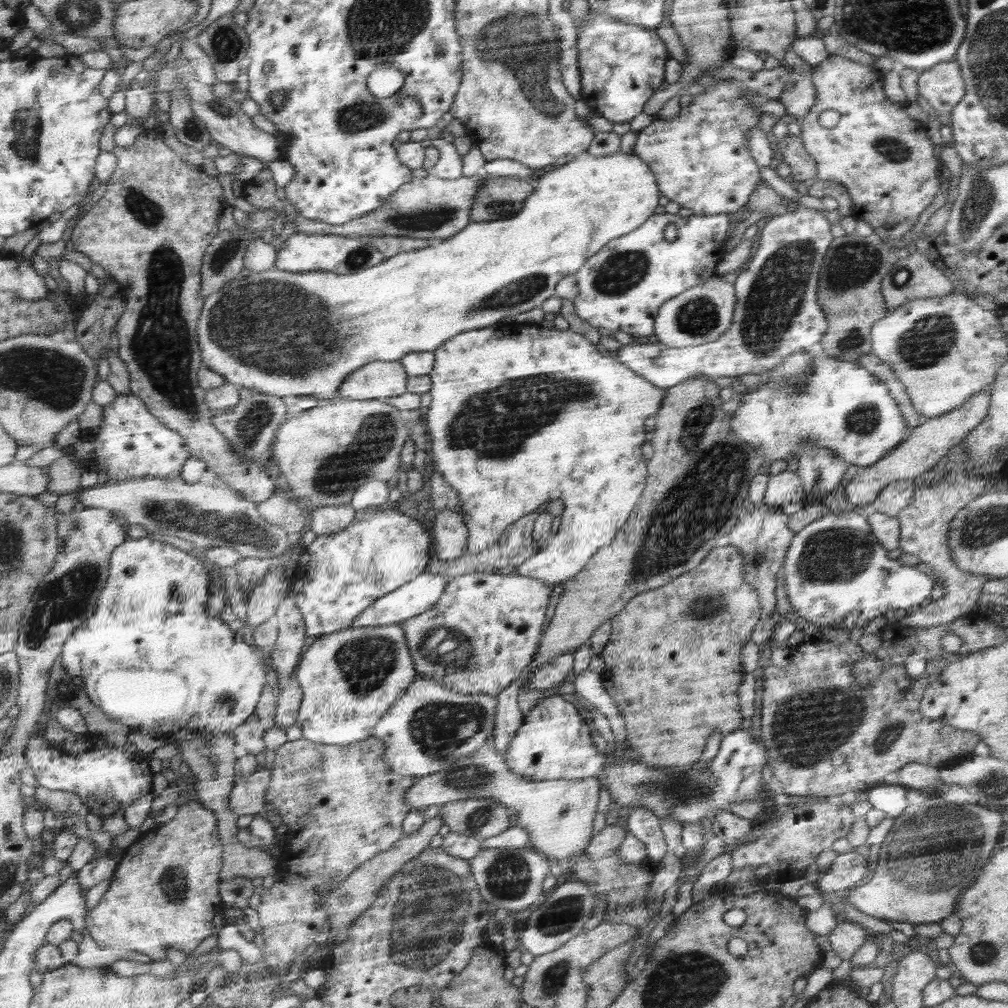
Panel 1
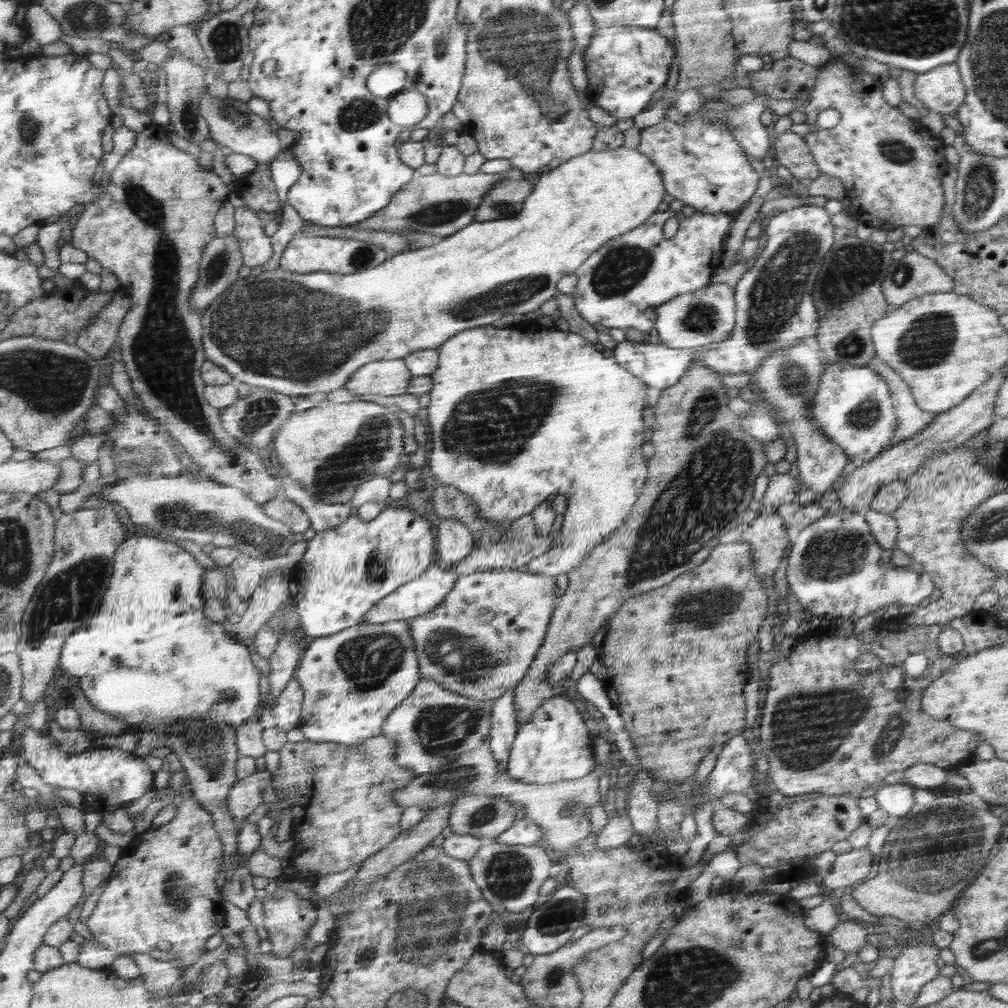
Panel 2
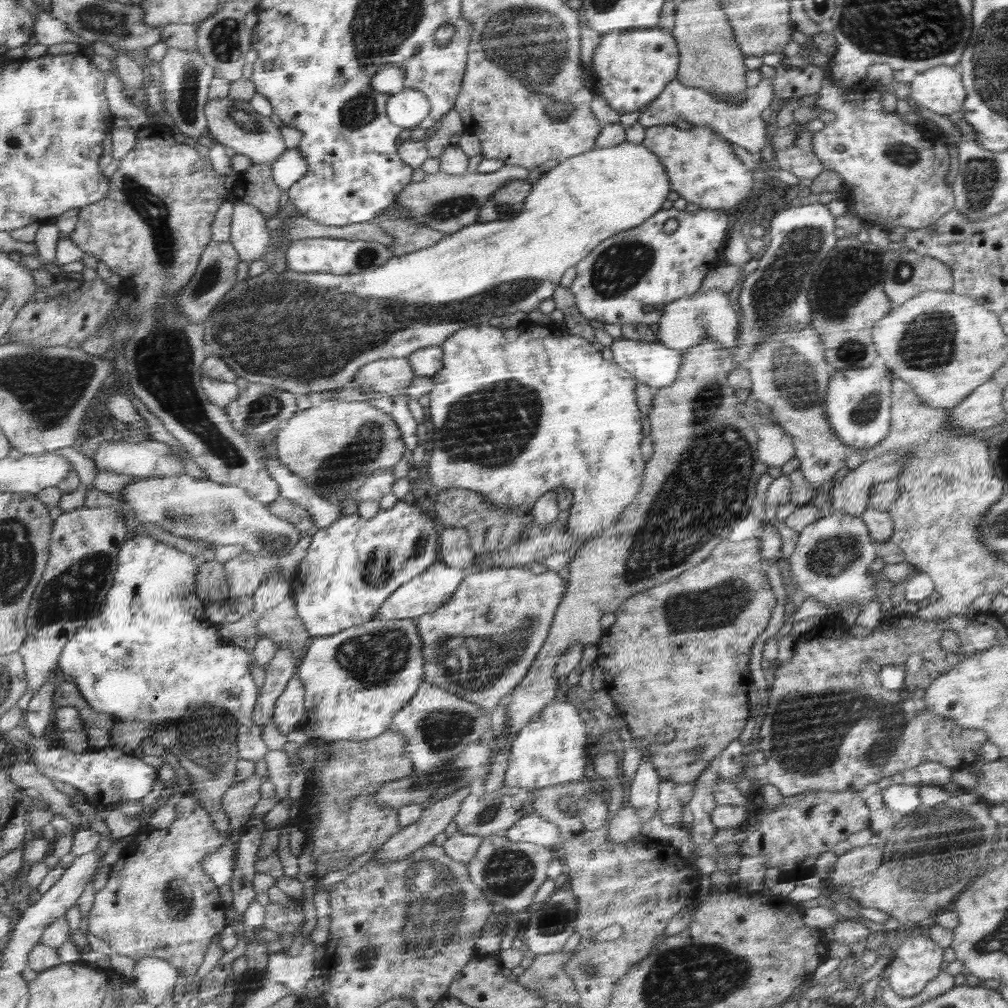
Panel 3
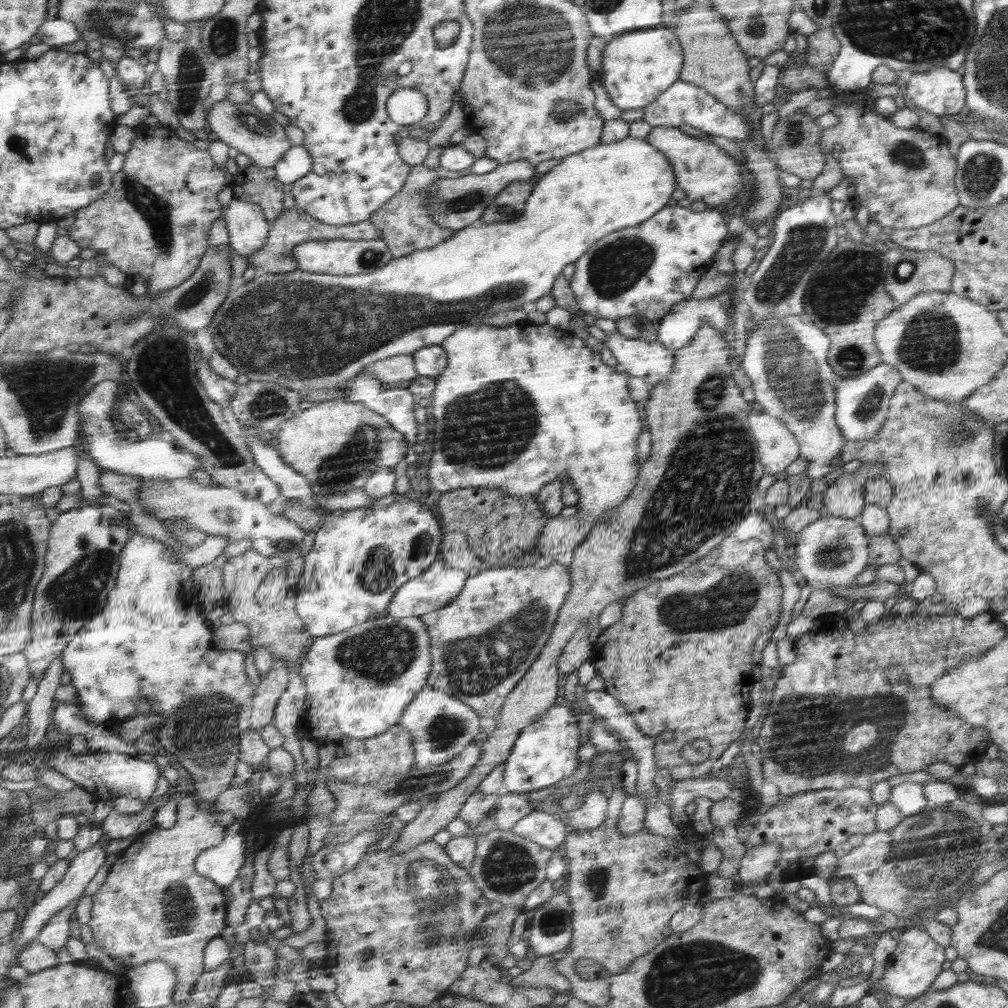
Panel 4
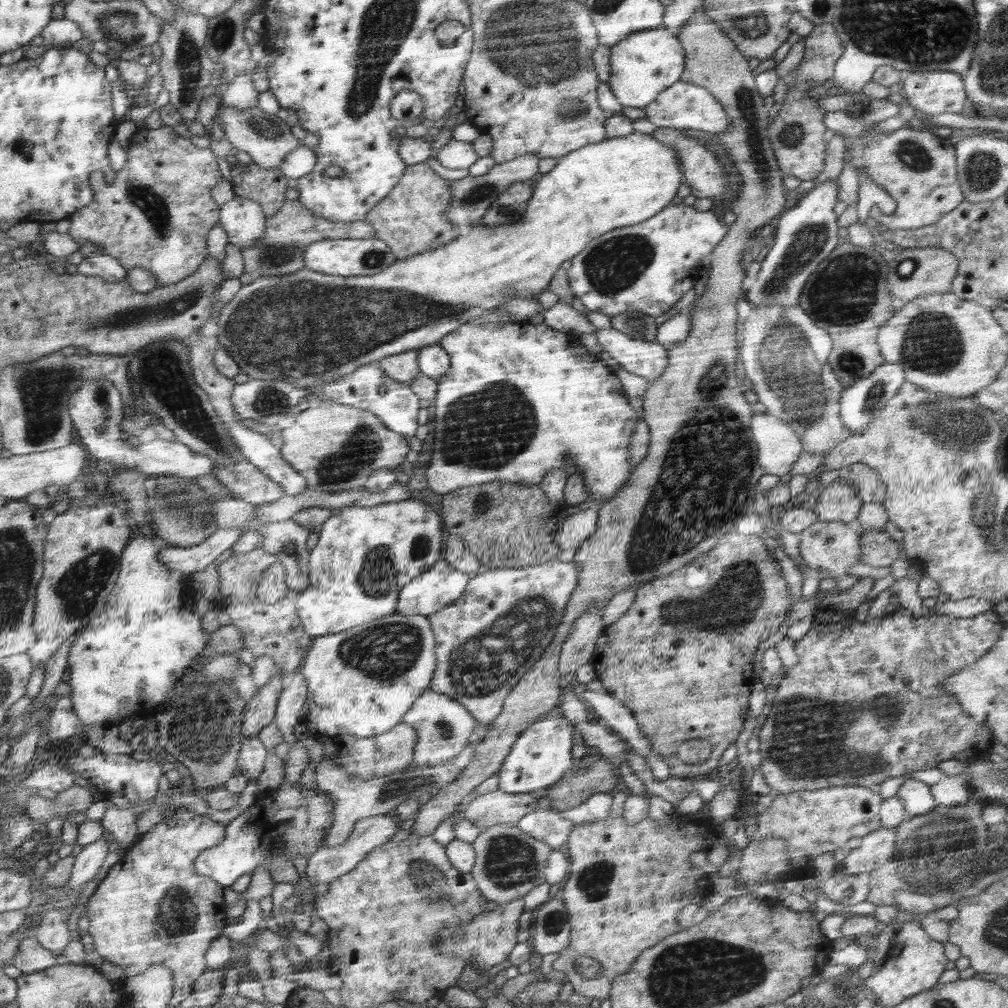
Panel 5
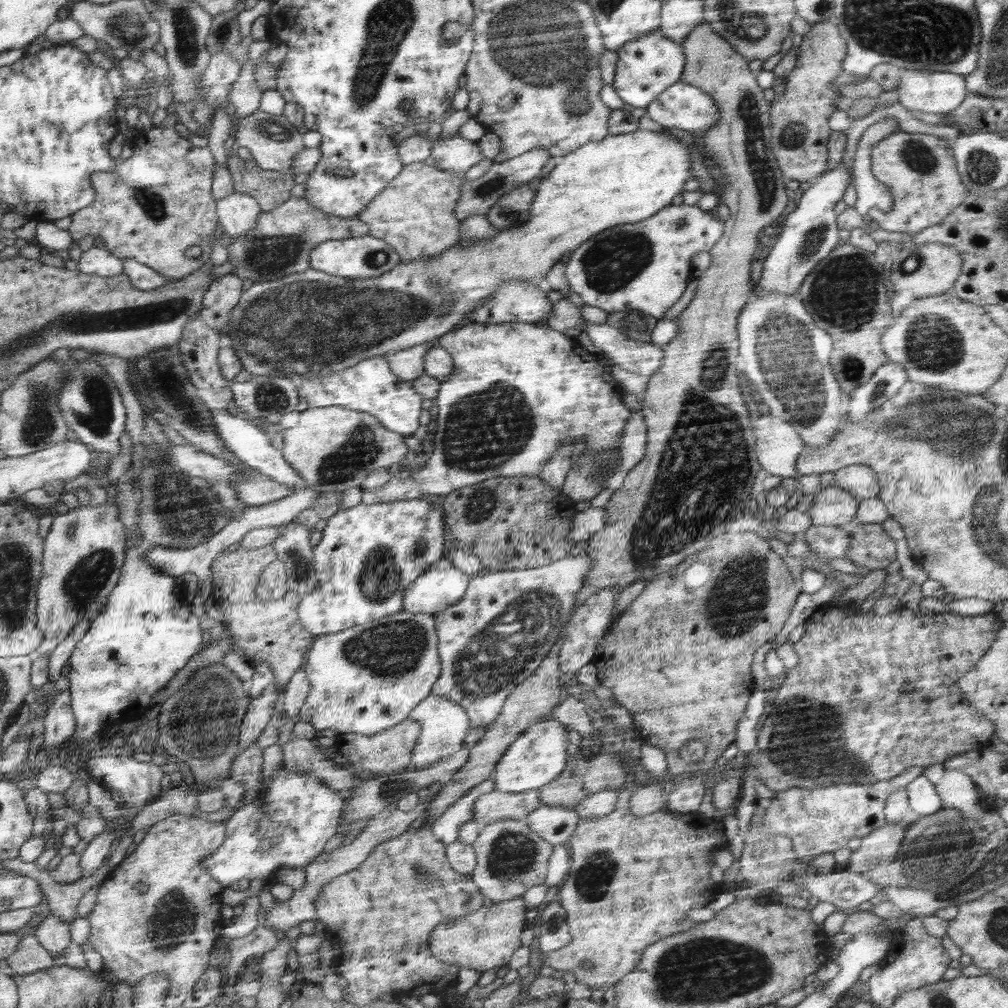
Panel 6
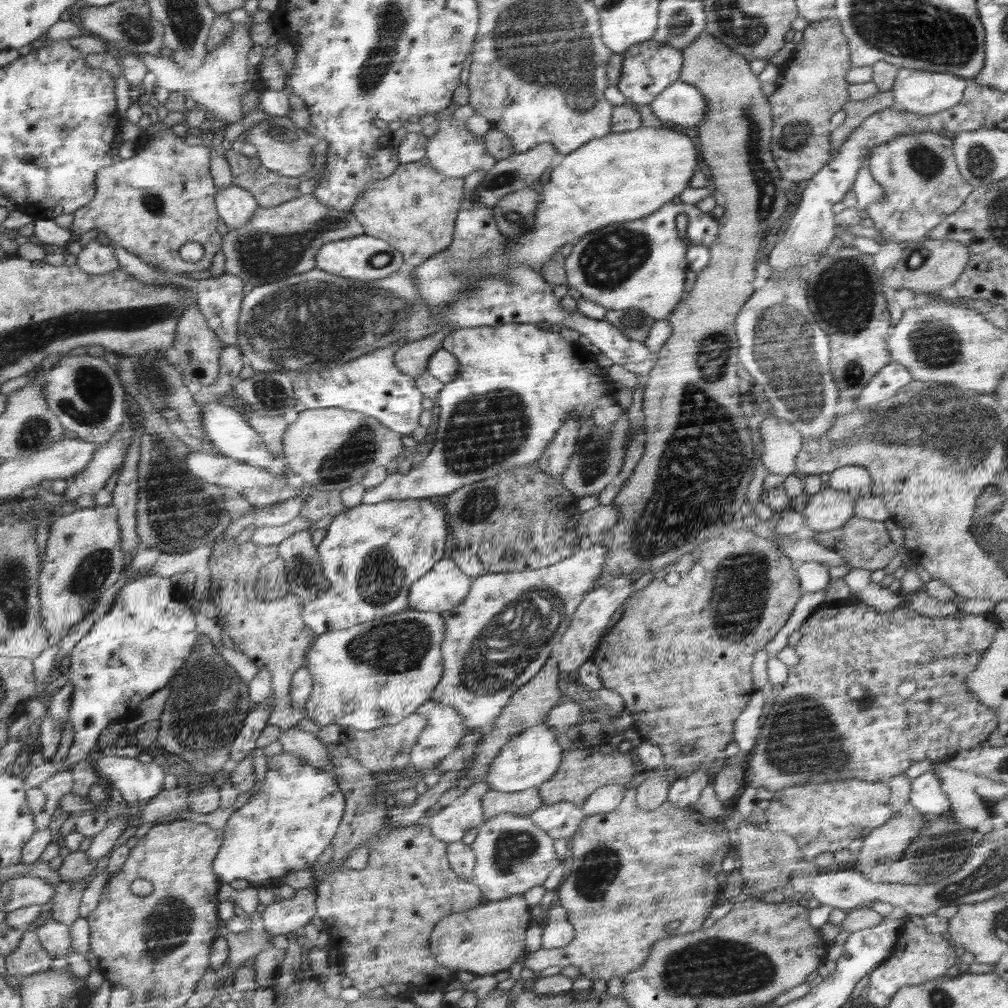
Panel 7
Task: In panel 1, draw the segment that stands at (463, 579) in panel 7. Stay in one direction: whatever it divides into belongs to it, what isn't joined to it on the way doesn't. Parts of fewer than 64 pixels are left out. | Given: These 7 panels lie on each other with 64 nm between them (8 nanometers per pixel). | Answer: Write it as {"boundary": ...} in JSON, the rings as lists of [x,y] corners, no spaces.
{"boundary":[[[424,572],[420,574],[420,578],[414,578],[408,582],[408,586],[400,586],[400,590],[394,590],[392,594],[388,594],[388,598],[380,597],[380,602],[376,602],[376,606],[372,606],[372,610],[364,610],[364,614],[360,614],[360,618],[356,618],[352,622],[352,626],[348,629],[359,627],[378,627],[387,626],[395,623],[402,623],[410,618],[418,616],[424,612],[428,612],[439,601],[440,595],[444,594],[446,584],[451,578],[446,575]]]}

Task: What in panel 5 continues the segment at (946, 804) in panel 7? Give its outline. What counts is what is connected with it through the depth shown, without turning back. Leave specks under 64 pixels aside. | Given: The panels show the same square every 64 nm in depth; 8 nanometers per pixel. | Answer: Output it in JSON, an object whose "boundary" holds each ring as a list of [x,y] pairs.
{"boundary":[[[915,779],[902,783],[895,796],[903,800],[905,812],[912,816],[925,815],[934,812],[937,808],[929,785]]]}

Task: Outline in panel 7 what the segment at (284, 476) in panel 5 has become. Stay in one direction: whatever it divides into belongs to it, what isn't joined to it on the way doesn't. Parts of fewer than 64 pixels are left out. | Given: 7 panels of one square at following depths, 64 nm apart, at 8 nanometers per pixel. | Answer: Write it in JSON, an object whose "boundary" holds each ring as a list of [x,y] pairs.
{"boundary":[[[212,403],[204,407],[203,415],[205,416],[205,429],[207,430],[206,438],[214,444],[213,451],[235,458],[240,462],[246,462],[252,466],[259,466],[268,472],[273,472],[273,474],[283,472],[285,467],[288,469],[283,455],[273,455],[268,450],[267,444],[261,440],[260,433],[254,430],[254,427],[251,427],[234,408],[221,403]]]}

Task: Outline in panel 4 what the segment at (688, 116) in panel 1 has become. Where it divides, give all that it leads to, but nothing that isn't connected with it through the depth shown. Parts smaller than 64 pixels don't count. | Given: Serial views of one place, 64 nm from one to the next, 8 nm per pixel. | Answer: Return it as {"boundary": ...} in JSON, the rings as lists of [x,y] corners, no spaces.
{"boundary":[[[658,126],[650,130],[650,134],[645,137],[646,142],[656,147],[669,160],[671,166],[674,166],[675,178],[678,180],[676,188],[684,190],[686,197],[693,202],[703,202],[710,207],[718,206],[718,204],[728,204],[732,202],[742,190],[744,190],[744,174],[742,174],[742,166],[734,160],[722,148],[718,148],[712,142],[702,141],[692,136],[688,136],[679,130],[678,127]]]}

